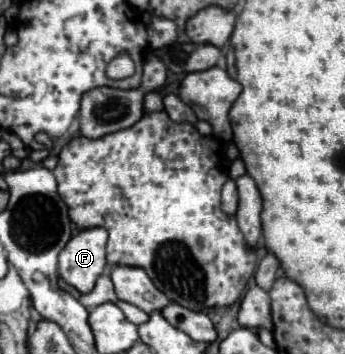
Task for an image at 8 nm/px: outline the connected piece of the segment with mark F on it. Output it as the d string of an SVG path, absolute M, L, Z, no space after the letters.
M99 226L83 230L77 236L73 236L59 254L59 276L67 284L77 288L81 294L91 292L93 286L95 286L95 280L101 276L101 272L107 266L107 262L105 262L105 244L107 244L107 230L99 228Z

